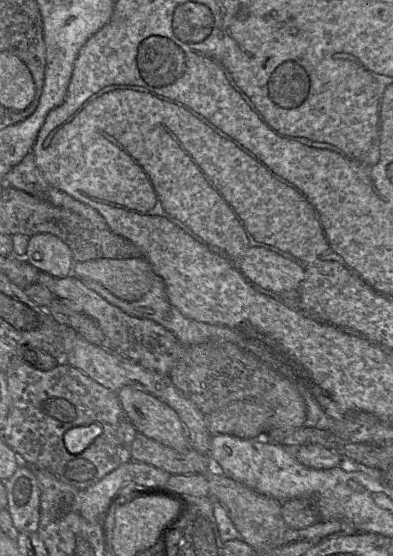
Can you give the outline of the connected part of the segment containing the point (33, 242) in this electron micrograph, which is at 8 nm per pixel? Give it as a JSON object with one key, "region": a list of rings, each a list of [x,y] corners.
{"region":[[[41,233],[31,236],[24,259],[40,272],[46,272],[53,277],[74,276],[75,262],[72,251],[53,234]]]}

